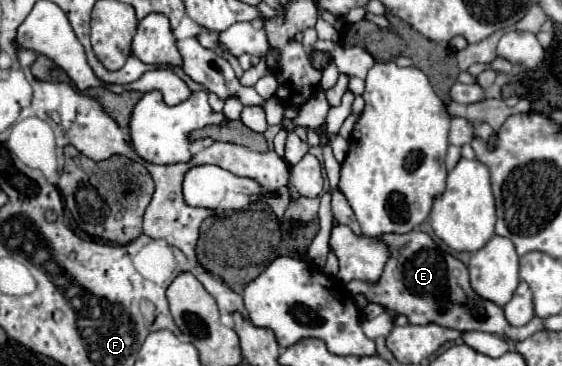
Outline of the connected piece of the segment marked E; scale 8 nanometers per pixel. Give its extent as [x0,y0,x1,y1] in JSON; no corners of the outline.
[346,231,544,343]

